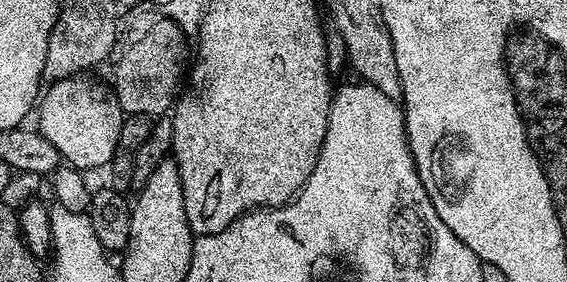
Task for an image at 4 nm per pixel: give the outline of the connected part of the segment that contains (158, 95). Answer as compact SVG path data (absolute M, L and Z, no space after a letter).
M165 16L159 19L127 46L116 66L112 89L125 115L149 118L162 116L177 99L186 72L184 66L188 56L188 38L179 23Z

